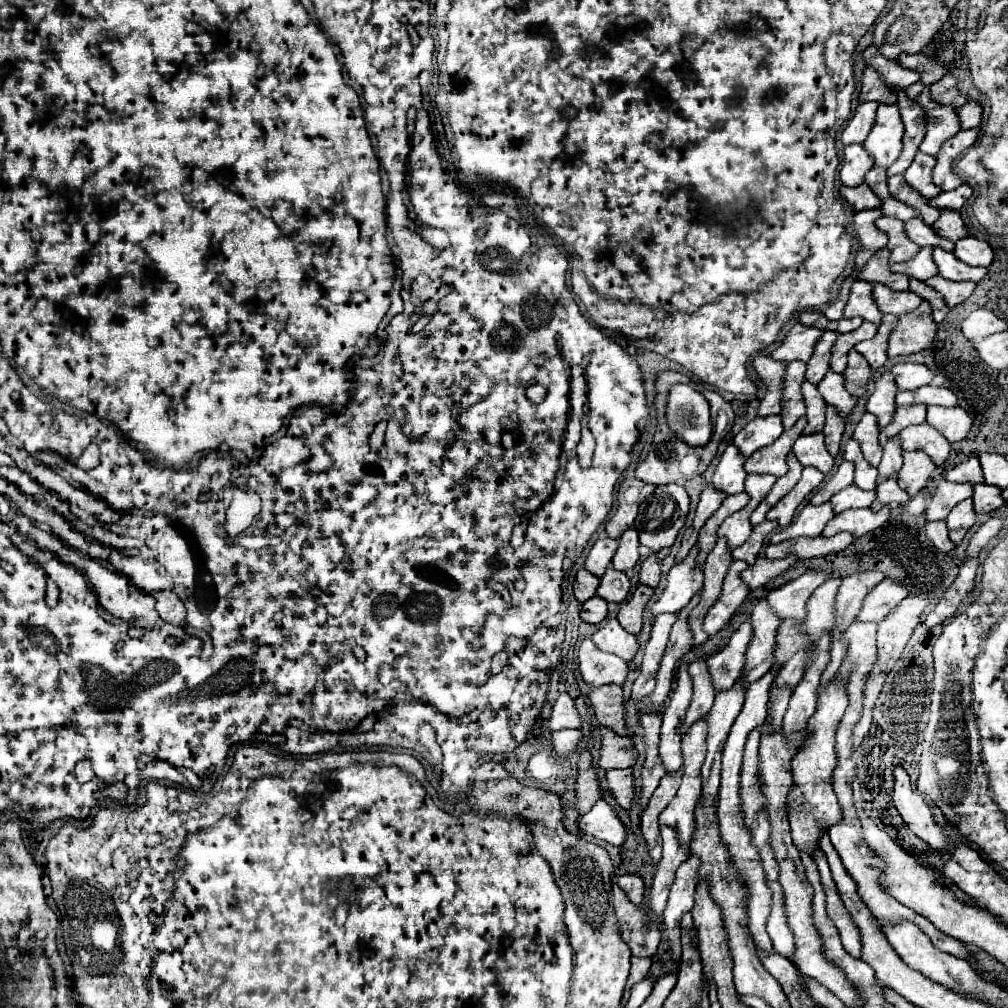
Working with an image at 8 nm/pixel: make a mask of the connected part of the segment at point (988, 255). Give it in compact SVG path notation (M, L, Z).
M973 236L961 238L955 242L955 250L959 260L963 260L969 266L989 266L993 262L993 250L985 240L977 240Z

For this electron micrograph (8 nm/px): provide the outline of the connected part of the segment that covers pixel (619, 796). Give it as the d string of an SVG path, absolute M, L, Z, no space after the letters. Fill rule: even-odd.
M609 770L607 772L607 788L615 796L621 808L629 810L633 796L635 796L635 782L633 782L633 770Z

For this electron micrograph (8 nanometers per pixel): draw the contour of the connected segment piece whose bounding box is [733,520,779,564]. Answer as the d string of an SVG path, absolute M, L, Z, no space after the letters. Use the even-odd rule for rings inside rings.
M765 520L759 526L755 526L753 528L753 534L747 538L747 542L743 542L741 546L737 546L733 550L733 558L735 560L745 560L747 564L753 564L757 560L761 548L763 548L763 544L765 544L765 538L769 534L773 534L777 530L777 526L779 524L773 522L773 520Z

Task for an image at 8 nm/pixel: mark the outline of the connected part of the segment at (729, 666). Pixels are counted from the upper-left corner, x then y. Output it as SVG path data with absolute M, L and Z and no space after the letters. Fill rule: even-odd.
M745 620L735 630L729 644L723 650L719 650L717 654L707 658L709 672L711 672L717 692L727 690L741 676L741 670L745 666L745 650L749 646L751 638L753 638L753 626L751 626L751 620Z

